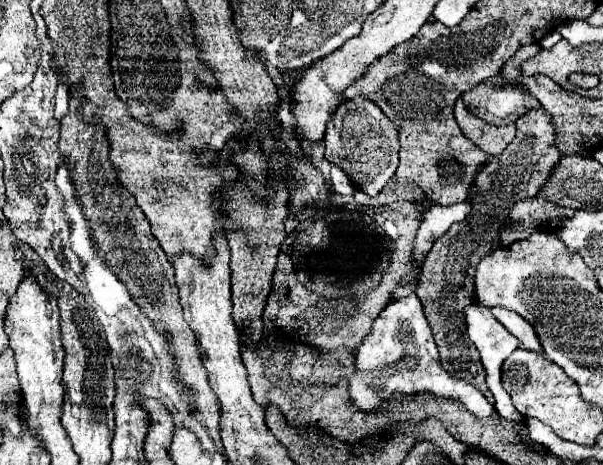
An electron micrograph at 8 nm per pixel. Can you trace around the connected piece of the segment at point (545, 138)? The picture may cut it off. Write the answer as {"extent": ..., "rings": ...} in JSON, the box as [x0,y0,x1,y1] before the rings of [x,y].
{"extent":[416,109,560,393],"rings":[[[532,109],[528,111],[528,115],[520,117],[516,121],[516,137],[514,141],[502,151],[502,155],[492,157],[478,173],[478,177],[474,179],[474,189],[470,191],[470,203],[472,209],[468,213],[468,217],[462,223],[454,223],[448,233],[436,241],[436,245],[432,247],[430,255],[426,257],[424,265],[422,265],[422,275],[420,275],[420,283],[416,289],[416,295],[424,307],[424,315],[432,327],[434,333],[434,341],[440,353],[440,363],[442,367],[456,379],[464,379],[466,383],[470,381],[480,393],[486,391],[486,373],[484,367],[480,363],[478,351],[474,349],[474,345],[466,339],[466,323],[464,323],[464,307],[470,305],[474,301],[474,273],[476,273],[476,265],[480,263],[480,259],[484,255],[488,255],[490,251],[498,249],[498,229],[492,231],[492,225],[504,225],[508,221],[508,213],[510,209],[526,197],[536,197],[540,195],[540,187],[546,183],[546,179],[550,177],[554,165],[560,161],[560,153],[554,145],[554,127],[552,127],[552,117],[544,111],[544,109]]]}

